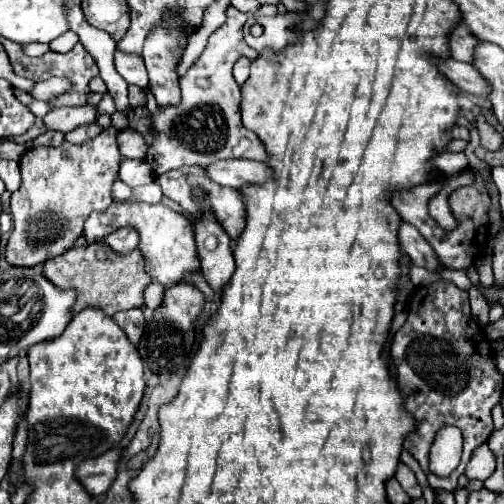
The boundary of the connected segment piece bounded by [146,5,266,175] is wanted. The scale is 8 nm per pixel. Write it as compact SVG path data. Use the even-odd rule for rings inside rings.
M230 5L226 15L228 15L226 23L210 35L208 45L202 51L200 59L188 69L184 77L180 77L182 103L178 107L164 109L160 107L160 111L152 115L158 137L156 139L146 137L146 143L148 161L156 175L162 175L184 165L208 167L208 163L232 157L266 161L264 143L260 143L260 137L254 131L244 129L242 125L240 119L242 89L232 79L232 65L240 55L246 55L250 61L258 59L258 53L246 45L242 35L242 25L252 13L242 13Z

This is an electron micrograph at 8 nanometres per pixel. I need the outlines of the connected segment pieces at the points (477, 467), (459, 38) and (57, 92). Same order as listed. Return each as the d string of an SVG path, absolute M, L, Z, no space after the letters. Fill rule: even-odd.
M484 443L482 447L478 447L472 453L472 459L470 459L470 463L468 463L464 473L466 473L468 479L484 481L484 479L488 479L494 473L494 469L496 469L496 459L494 459L492 451L488 449L488 445Z
M458 21L450 35L448 35L448 51L450 51L450 57L456 59L456 61L466 61L466 63L472 63L472 49L474 45L478 43L478 39L468 31L466 23Z
M52 77L52 79L46 79L42 83L36 83L36 87L30 91L30 95L34 99L54 99L54 97L60 97L64 95L66 91L70 91L72 83L68 79L60 79L60 77Z

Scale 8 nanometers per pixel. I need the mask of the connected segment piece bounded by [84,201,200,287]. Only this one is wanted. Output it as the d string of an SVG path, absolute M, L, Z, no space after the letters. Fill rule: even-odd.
M114 201L106 211L102 213L92 213L84 225L84 237L88 243L104 239L110 231L120 229L120 227L134 227L140 233L140 251L146 257L146 267L148 273L162 285L170 285L170 283L180 283L186 281L190 275L200 273L200 259L196 253L196 245L194 245L194 231L192 231L192 223L172 211L170 207L158 203L158 205L148 205L148 203L118 203Z

